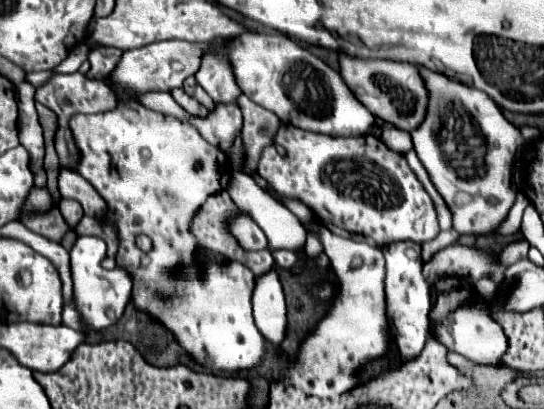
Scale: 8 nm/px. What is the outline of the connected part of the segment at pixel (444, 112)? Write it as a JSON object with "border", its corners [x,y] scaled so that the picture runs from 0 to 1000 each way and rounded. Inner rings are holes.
{"border":[[[776,171],[783,191],[783,215],[790,220],[790,269],[783,293],[768,318],[757,323],[757,347],[768,386],[783,406],[801,465],[820,489],[824,509],[835,523],[835,562],[846,572],[901,572],[915,557],[915,548],[930,533],[945,484],[949,484],[949,445],[941,435],[945,386],[963,362],[967,342],[952,308],[934,298],[923,269],[882,220],[849,210],[846,200],[827,200],[816,181],[798,181],[790,171]]]}

